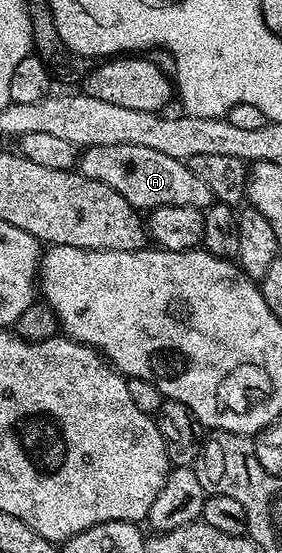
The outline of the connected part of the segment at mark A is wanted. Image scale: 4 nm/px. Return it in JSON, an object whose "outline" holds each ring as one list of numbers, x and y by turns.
{"outline":[[111,144,86,148,78,156,77,170,80,175,109,185,109,189,121,193,121,197,125,197,125,201,129,201,136,209,165,205,206,209,213,202,209,185,205,185,205,181,201,181,201,177,197,177,197,173,193,173,193,169,189,169,184,160,166,156,144,145]]}

